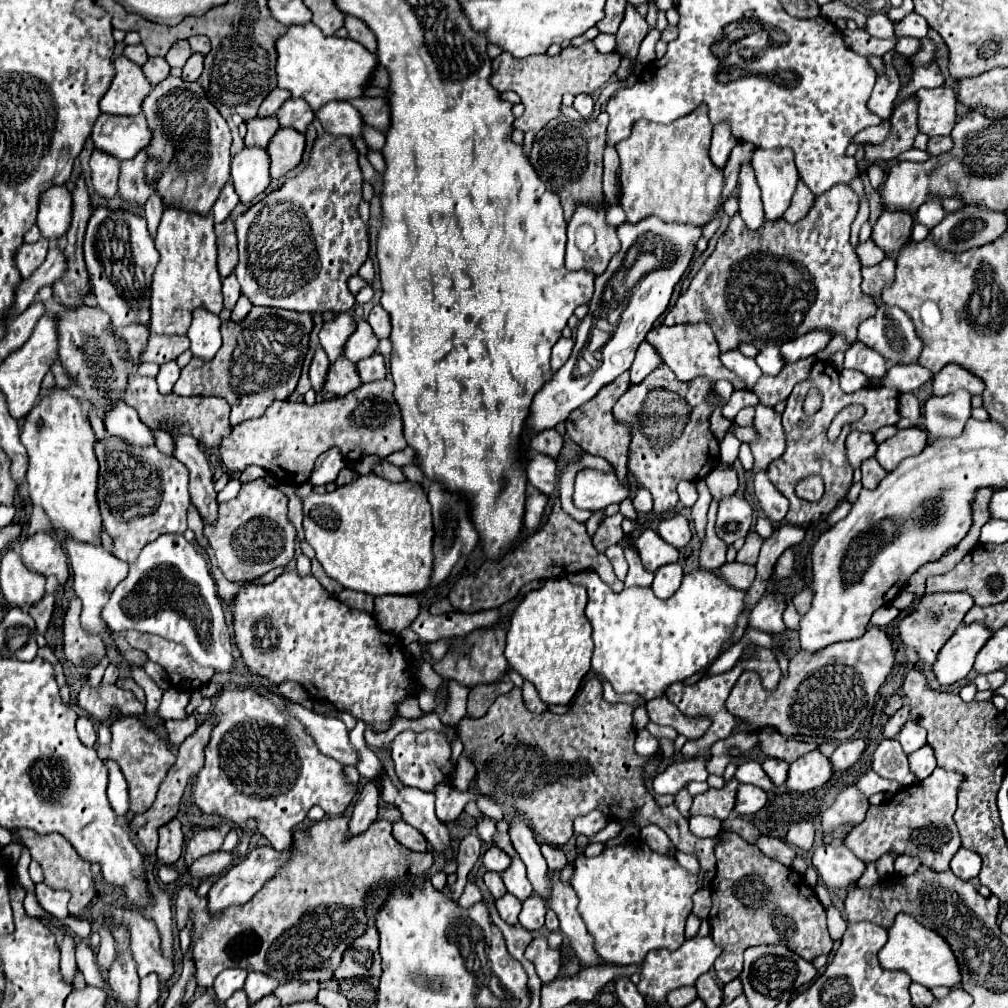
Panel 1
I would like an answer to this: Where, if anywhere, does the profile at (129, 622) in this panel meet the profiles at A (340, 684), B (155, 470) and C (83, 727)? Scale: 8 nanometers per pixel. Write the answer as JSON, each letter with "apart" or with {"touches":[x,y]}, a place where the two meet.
{"A":{"touches":[232,632]},"B":{"touches":[153,541]},"C":"apart"}

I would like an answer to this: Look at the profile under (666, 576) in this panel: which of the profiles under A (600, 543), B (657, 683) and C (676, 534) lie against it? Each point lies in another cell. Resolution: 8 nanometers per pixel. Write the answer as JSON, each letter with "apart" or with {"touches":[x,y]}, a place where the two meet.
{"A":"apart","B":{"touches":[667,597]},"C":"apart"}

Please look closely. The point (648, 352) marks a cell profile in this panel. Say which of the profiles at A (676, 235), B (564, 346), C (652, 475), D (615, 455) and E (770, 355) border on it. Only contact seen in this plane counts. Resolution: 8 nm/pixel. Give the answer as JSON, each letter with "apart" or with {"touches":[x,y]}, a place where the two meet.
{"A":{"touches":[635,355]},"B":"apart","C":{"touches":[640,382]},"D":{"touches":[629,377]},"E":"apart"}

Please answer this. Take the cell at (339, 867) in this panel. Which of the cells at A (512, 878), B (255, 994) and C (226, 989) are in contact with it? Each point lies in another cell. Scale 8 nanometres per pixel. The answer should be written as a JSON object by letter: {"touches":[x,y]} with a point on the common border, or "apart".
{"A":"apart","B":{"touches":[266,975]},"C":{"touches":[225,969]}}

